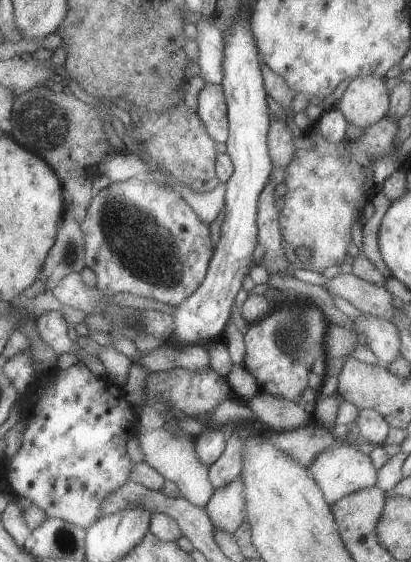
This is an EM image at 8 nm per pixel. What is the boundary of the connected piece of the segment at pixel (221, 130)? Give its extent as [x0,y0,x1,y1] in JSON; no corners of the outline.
[198,83,230,144]

